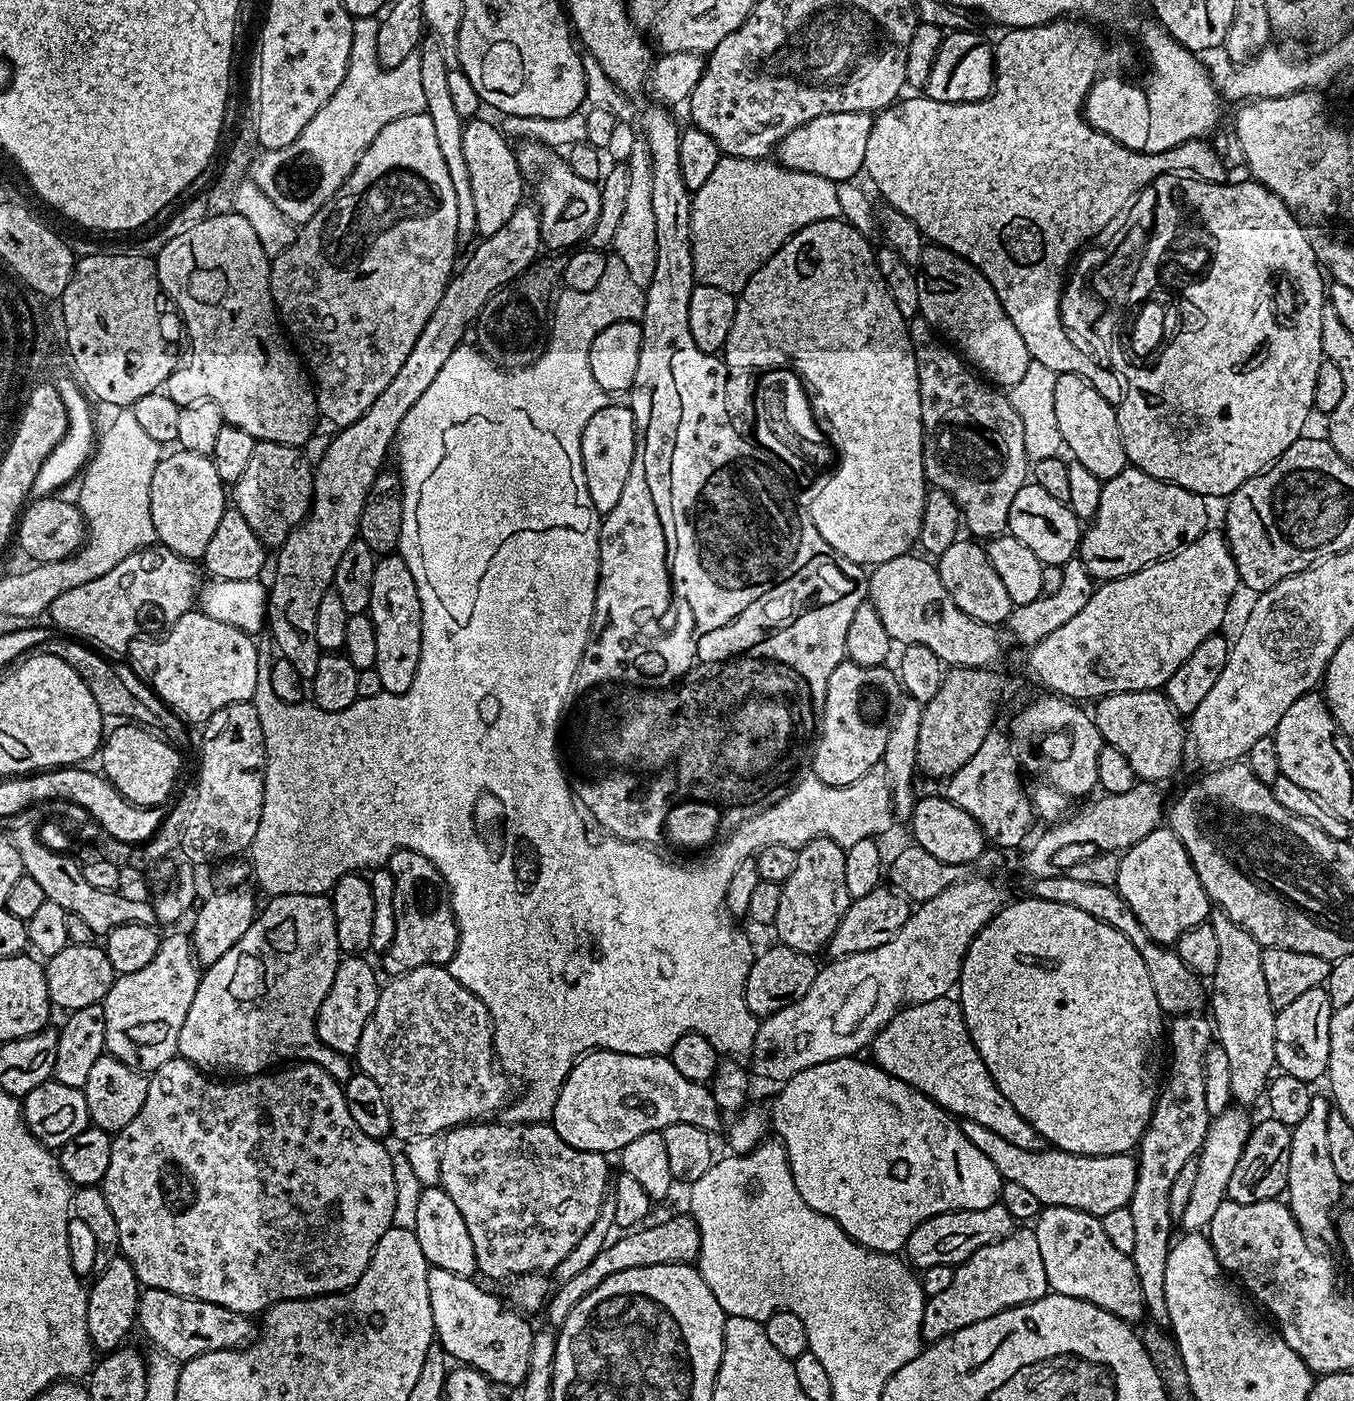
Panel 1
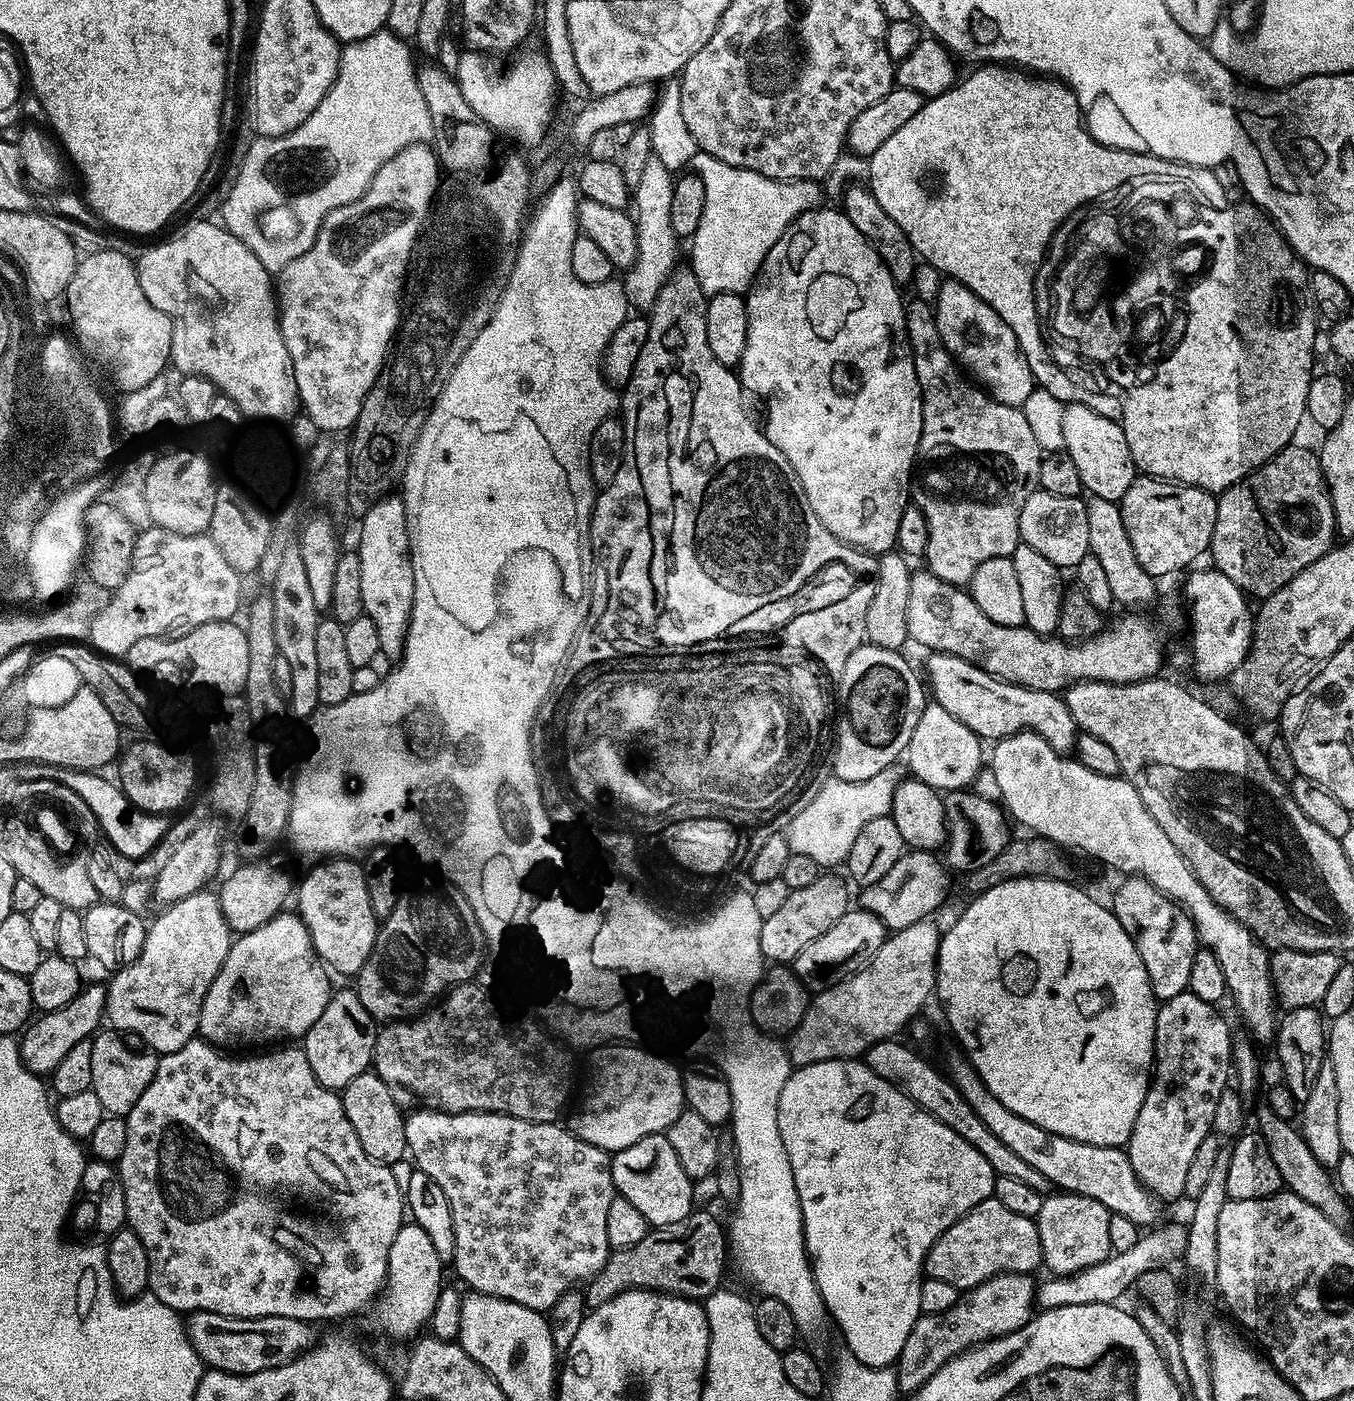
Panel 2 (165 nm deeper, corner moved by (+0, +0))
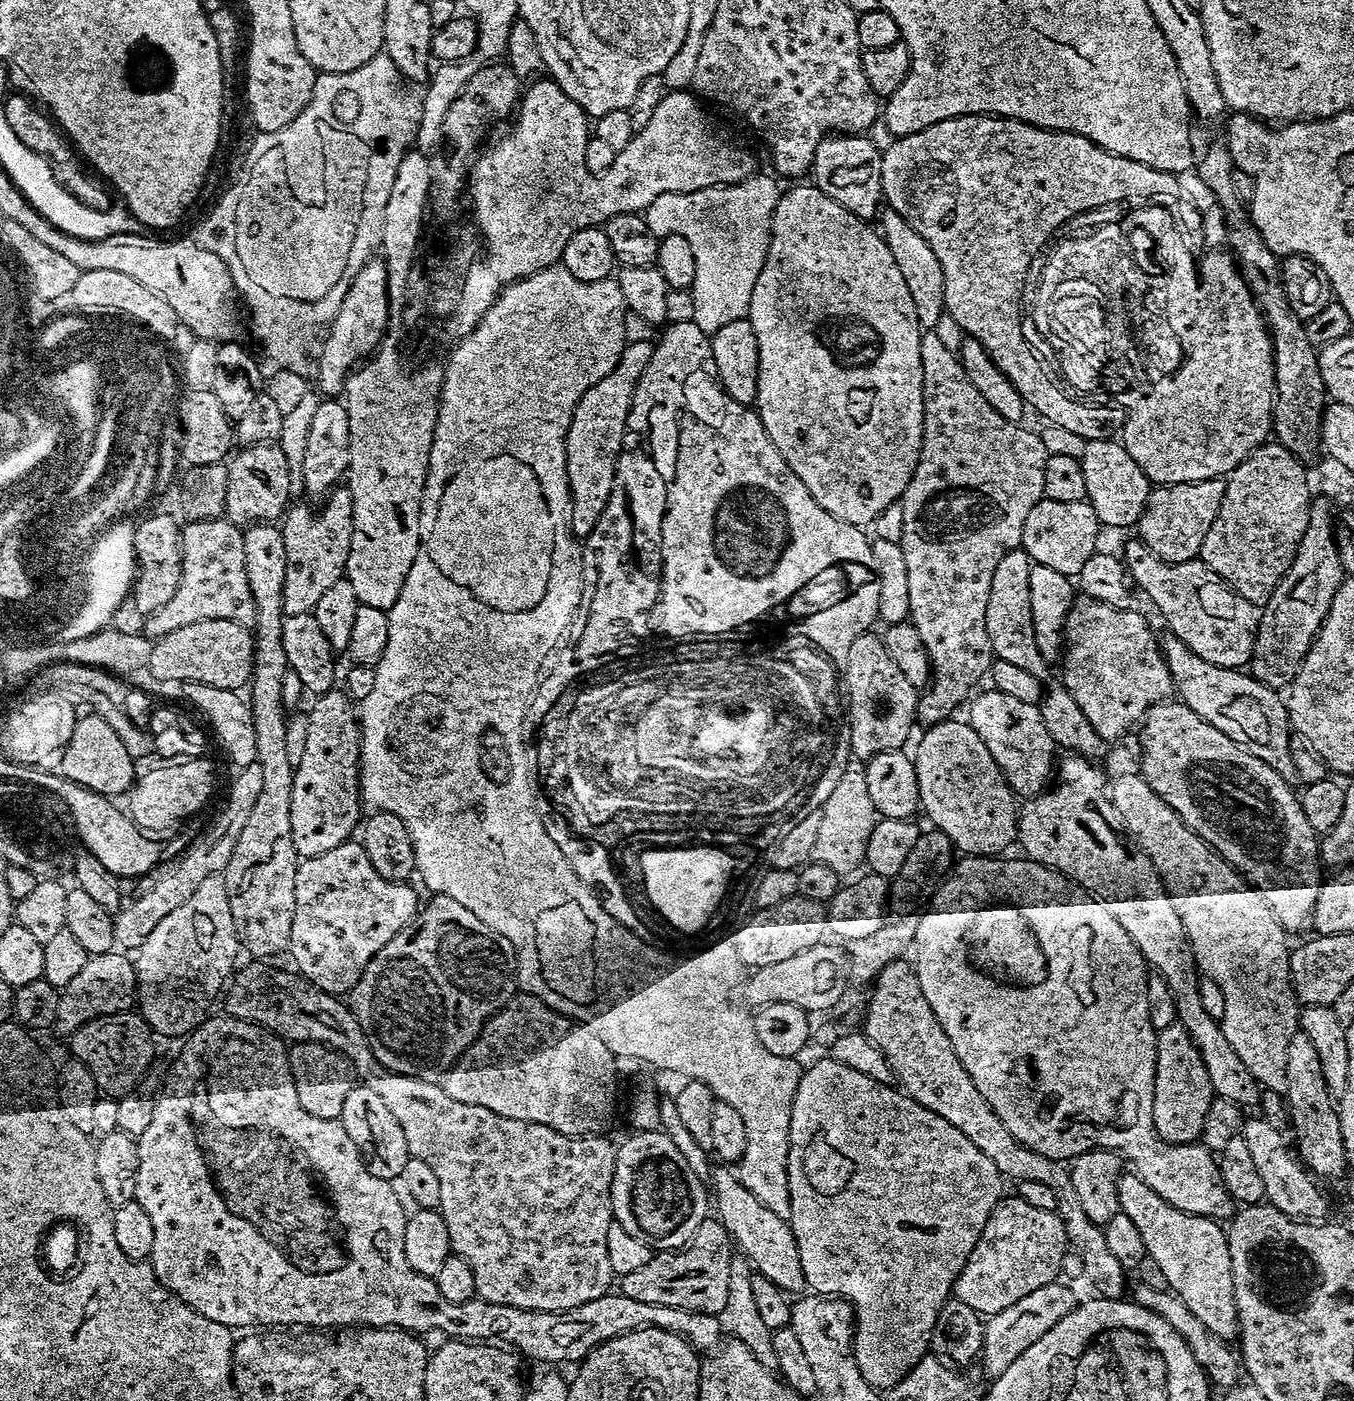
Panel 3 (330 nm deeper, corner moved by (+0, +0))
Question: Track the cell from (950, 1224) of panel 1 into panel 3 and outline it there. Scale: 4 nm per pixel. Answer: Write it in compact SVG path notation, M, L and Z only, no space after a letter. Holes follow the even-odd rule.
M1008 1195L994 1206L974 1250L970 1250L970 1258L966 1258L966 1266L962 1266L952 1287L955 1299L966 1302L966 1306L985 1318L1055 1281L1060 1276L1064 1255L1070 1252L1059 1212L1038 1210L1022 1197Z

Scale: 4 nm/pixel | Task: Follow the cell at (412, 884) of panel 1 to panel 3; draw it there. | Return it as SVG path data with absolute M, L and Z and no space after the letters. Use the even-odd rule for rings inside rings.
M432 894L427 898L429 900L425 904L423 901L419 905L417 914L413 917L411 923L408 923L402 930L398 930L398 934L394 934L394 938L390 938L390 942L386 942L386 946L382 946L382 950L378 950L378 954L374 954L374 958L370 958L362 978L358 978L358 982L352 987L350 993L352 1013L356 1016L358 1026L366 1034L374 1058L378 1058L378 1062L383 1068L388 1068L391 1072L397 1072L399 1076L420 1076L421 1074L428 1074L428 1071L435 1064L451 1065L460 1053L466 1051L480 1037L480 1031L484 1028L484 1023L512 999L518 988L516 982L516 955L507 938L494 930L490 930L490 926L486 926L473 912L466 910L466 906L462 906L462 902L454 902L454 898L439 894Z

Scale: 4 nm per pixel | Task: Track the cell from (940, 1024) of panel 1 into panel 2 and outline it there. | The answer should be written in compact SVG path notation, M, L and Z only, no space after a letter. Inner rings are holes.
M953 1050L945 1058L944 1064L952 1083L966 1098L966 1102L970 1102L970 1110L982 1118L986 1130L1002 1138L1003 1144L1009 1150L1014 1150L1018 1158L1034 1166L1034 1170L1038 1170L1038 1174L1042 1174L1042 1178L1046 1178L1053 1189L1094 1198L1094 1202L1102 1202L1102 1206L1106 1206L1112 1214L1122 1214L1122 1218L1130 1218L1130 1222L1141 1226L1152 1226L1160 1220L1161 1205L1145 1188L1138 1174L1134 1174L1134 1166L1130 1166L1130 1158L1123 1147L1094 1146L1074 1138L1062 1138L1062 1134L1054 1134L1050 1130L1042 1130L1042 1126L1034 1126L1034 1122L1018 1118L1014 1110L1006 1110L1006 1106L1002 1106L1002 1102L990 1094L967 1056Z

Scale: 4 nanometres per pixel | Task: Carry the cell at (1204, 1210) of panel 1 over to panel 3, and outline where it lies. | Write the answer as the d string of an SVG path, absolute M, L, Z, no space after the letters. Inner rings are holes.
M1055 1280L1046 1283L1041 1289L1034 1290L1033 1293L1026 1294L1021 1301L1014 1302L1011 1306L1006 1306L998 1314L989 1317L984 1325L983 1350L980 1353L983 1373L990 1378L998 1377L1006 1370L1010 1363L1022 1354L1023 1350L1033 1345L1038 1338L1046 1334L1051 1326L1056 1326L1062 1318L1069 1314L1070 1310L1076 1308L1078 1297L1075 1292L1062 1281Z

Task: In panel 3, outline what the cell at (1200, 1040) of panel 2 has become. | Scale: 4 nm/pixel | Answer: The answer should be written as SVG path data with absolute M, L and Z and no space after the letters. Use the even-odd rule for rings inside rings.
M1180 1023L1171 1024L1157 1031L1154 1102L1152 1117L1156 1135L1167 1144L1183 1146L1197 1143L1204 1125L1206 1111L1215 1092L1210 1084L1201 1052L1192 1036Z

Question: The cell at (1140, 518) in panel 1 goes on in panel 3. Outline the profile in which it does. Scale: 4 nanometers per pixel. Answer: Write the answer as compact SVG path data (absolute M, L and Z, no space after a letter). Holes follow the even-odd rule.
M1215 476L1189 484L1161 484L1153 487L1140 515L1139 539L1166 564L1197 559L1206 538L1206 530L1214 526L1214 518L1222 506L1224 485L1225 481Z

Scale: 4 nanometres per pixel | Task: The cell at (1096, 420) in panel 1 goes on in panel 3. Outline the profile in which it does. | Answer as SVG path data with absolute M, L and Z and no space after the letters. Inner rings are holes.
M1116 438L1089 440L1079 457L1082 474L1086 474L1086 499L1096 512L1101 525L1112 528L1128 528L1139 525L1140 515L1148 501L1150 482L1146 474L1130 458L1123 443Z

